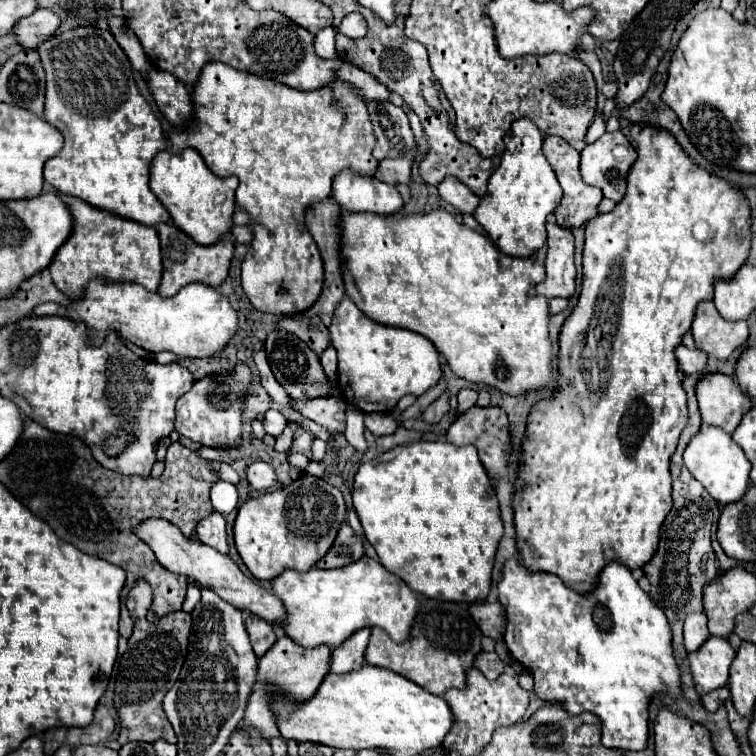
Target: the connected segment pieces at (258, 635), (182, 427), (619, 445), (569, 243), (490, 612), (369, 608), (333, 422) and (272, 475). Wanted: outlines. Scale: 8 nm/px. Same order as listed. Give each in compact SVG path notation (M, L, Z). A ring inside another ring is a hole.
M248 616L246 618L246 630L250 634L250 642L252 642L252 648L256 652L256 656L260 658L262 654L266 654L266 650L270 648L270 644L276 642L276 632L274 632L274 626L256 618L256 616Z
M236 362L232 372L208 374L192 384L176 402L176 430L196 444L210 448L234 448L242 442L242 414L248 390L252 386L252 370L246 362Z
M632 124L630 130L624 130L624 134L630 138L630 142L638 148L638 160L632 164L628 172L628 188L620 204L608 214L598 214L586 224L586 244L584 244L584 282L578 306L574 312L566 318L562 332L560 332L560 388L554 400L542 400L536 404L530 412L528 426L526 426L526 440L524 440L524 452L522 452L522 466L516 482L516 496L514 496L514 524L516 524L516 538L518 538L518 550L520 560L528 570L538 572L550 572L558 574L568 586L572 586L578 592L588 592L600 574L600 570L618 558L618 562L626 564L628 568L642 568L652 554L656 552L658 538L660 538L660 526L666 518L666 514L672 508L672 480L668 462L672 452L676 450L680 432L686 426L688 410L686 410L686 392L682 388L682 382L678 378L678 362L674 356L674 350L678 344L682 344L682 336L690 330L690 324L694 320L694 310L700 300L712 300L714 296L714 282L716 280L730 280L740 266L746 262L750 252L750 208L744 194L728 184L722 178L712 176L704 168L696 166L684 150L678 146L676 138L658 128L648 124ZM592 328L592 346L588 344L588 330Z
M548 222L548 254L546 254L546 282L538 284L536 294L546 298L570 298L574 294L574 236L568 228Z
M476 602L470 606L470 614L480 626L484 636L500 640L504 636L504 606L500 602Z
M368 556L336 570L312 568L304 574L286 570L272 580L272 590L288 610L282 630L304 648L320 644L336 648L354 632L374 626L386 630L394 642L404 642L412 630L412 618L416 618L416 610L420 608L420 600L410 586Z
M326 396L326 398L314 398L308 402L292 402L292 408L304 414L306 418L318 422L320 426L332 430L332 432L344 432L344 412L346 402L338 396Z
M254 462L248 466L248 482L254 490L268 490L276 486L276 472L266 462Z

